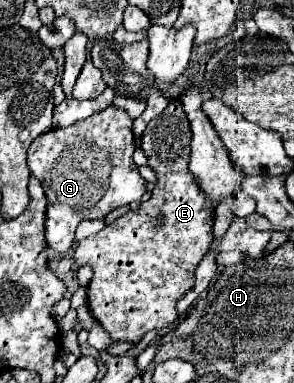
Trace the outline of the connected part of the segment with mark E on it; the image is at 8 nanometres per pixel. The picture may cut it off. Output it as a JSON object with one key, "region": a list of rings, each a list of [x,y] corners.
{"region":[[[173,100],[161,116],[147,124],[143,132],[141,148],[149,160],[149,166],[157,172],[157,184],[149,200],[141,202],[137,210],[129,210],[119,220],[105,226],[101,232],[81,240],[75,248],[77,266],[89,264],[93,268],[93,278],[87,288],[87,306],[113,340],[137,344],[149,330],[163,328],[177,320],[177,300],[195,284],[195,268],[213,242],[213,214],[207,210],[207,202],[203,202],[203,190],[199,190],[199,182],[195,182],[189,172],[189,142],[189,120],[181,102]]]}

